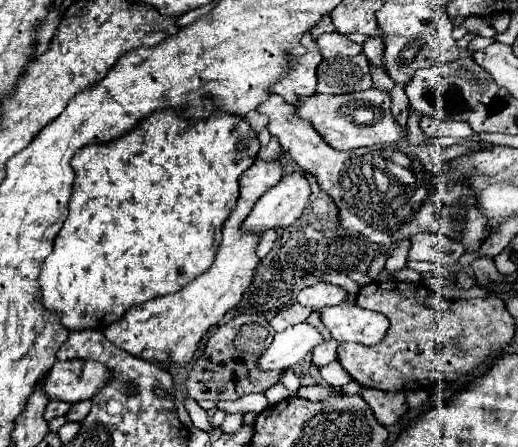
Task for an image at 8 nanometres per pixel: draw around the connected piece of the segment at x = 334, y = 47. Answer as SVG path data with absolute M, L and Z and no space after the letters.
M338 32L322 34L316 40L316 44L320 46L324 58L330 58L330 56L354 56L354 54L362 52L362 44L356 44L356 42L348 40L346 36L338 34Z

